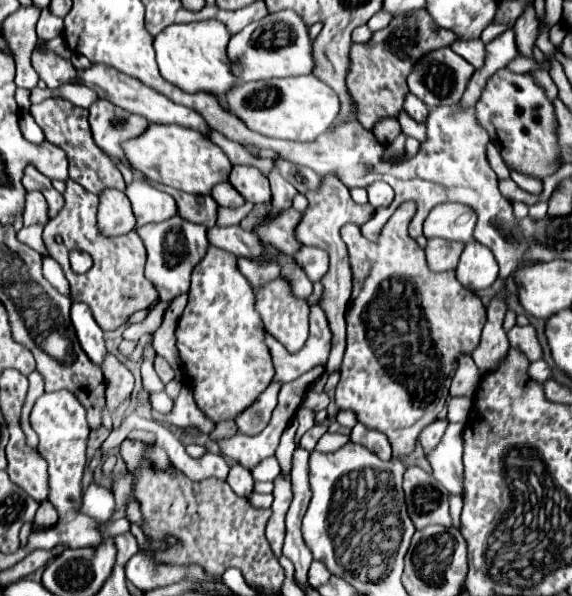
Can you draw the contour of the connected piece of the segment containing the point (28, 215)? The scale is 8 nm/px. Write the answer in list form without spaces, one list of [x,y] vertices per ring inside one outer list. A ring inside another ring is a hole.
[[[28,192],[26,194],[26,210],[24,210],[24,226],[40,224],[46,226],[50,220],[48,216],[48,202],[42,192]]]

